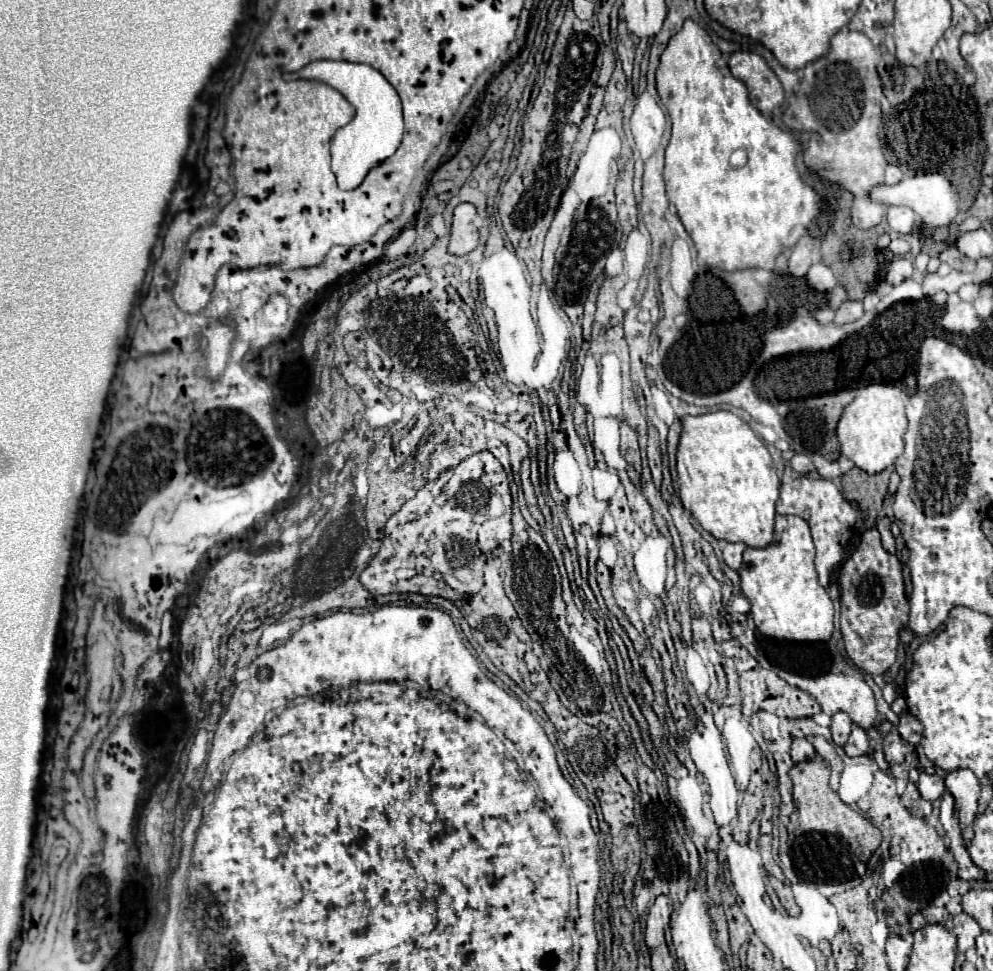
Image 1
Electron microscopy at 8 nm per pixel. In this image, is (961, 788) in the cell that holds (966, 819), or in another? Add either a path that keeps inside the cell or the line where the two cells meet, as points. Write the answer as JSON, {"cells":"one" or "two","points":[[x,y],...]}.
{"cells":"one","points":[[967,804]]}

